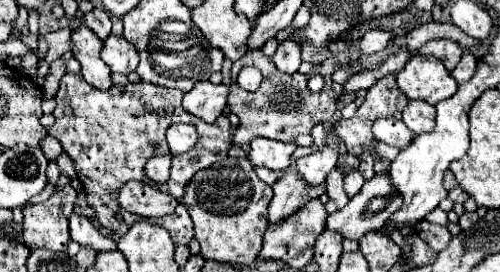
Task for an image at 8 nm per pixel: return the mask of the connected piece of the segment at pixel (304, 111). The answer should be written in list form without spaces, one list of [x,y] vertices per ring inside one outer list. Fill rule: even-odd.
[[[254,48],[254,50],[246,52],[240,58],[240,62],[234,62],[234,66],[232,66],[232,84],[230,84],[228,108],[232,108],[232,112],[240,118],[240,126],[234,132],[232,142],[234,144],[248,144],[256,136],[264,136],[264,138],[272,138],[272,140],[280,140],[280,142],[296,142],[296,136],[310,134],[316,124],[332,120],[332,114],[336,112],[336,100],[338,100],[338,96],[332,90],[332,74],[340,64],[346,66],[346,64],[350,64],[350,60],[348,58],[338,60],[334,54],[332,58],[324,60],[318,66],[320,74],[326,78],[326,84],[324,84],[324,90],[320,90],[318,94],[312,94],[308,90],[308,80],[312,74],[280,72],[276,68],[276,64],[272,62],[272,58],[264,56],[262,48]],[[242,66],[256,66],[262,70],[264,78],[262,78],[262,84],[256,92],[246,92],[236,84],[236,76],[238,76]]]

